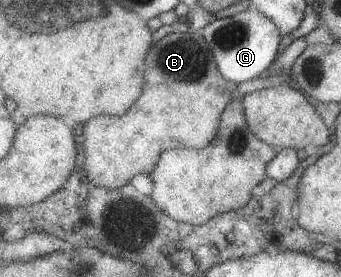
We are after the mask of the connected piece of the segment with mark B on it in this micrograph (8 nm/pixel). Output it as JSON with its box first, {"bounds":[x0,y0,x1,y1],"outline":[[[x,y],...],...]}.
{"bounds":[86,33,237,189],"outline":[[[201,33],[168,34],[158,45],[152,47],[147,57],[146,93],[140,97],[138,105],[122,117],[96,117],[86,125],[86,173],[101,188],[120,189],[127,186],[136,173],[152,173],[160,161],[160,155],[166,149],[174,147],[208,147],[219,134],[220,122],[224,110],[230,105],[237,83],[228,81],[220,71],[208,40]]]}

